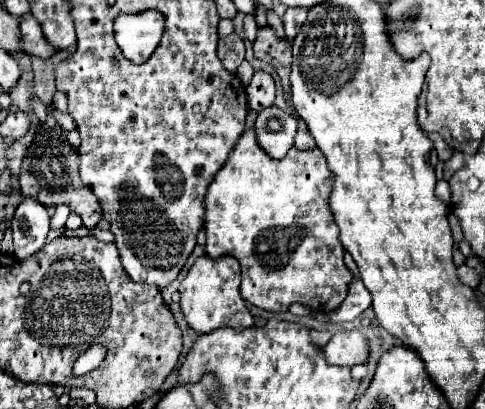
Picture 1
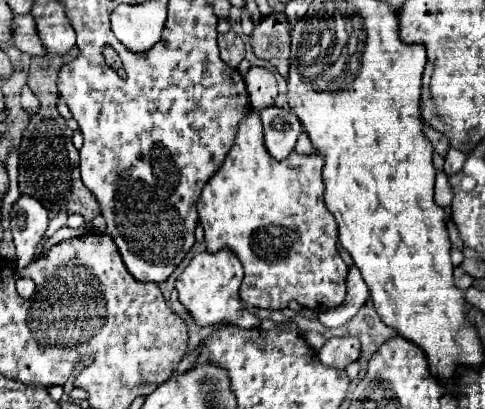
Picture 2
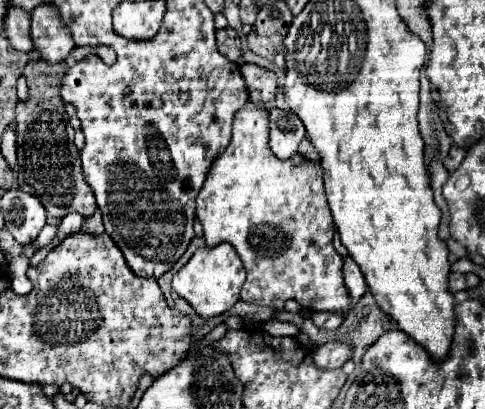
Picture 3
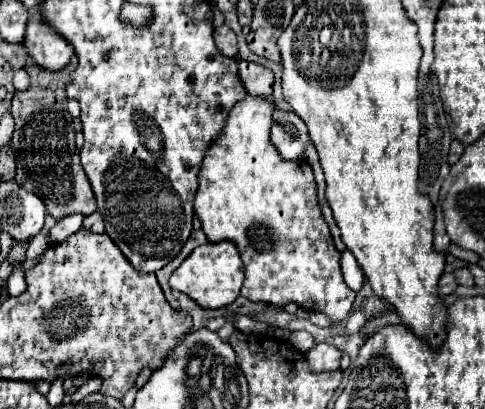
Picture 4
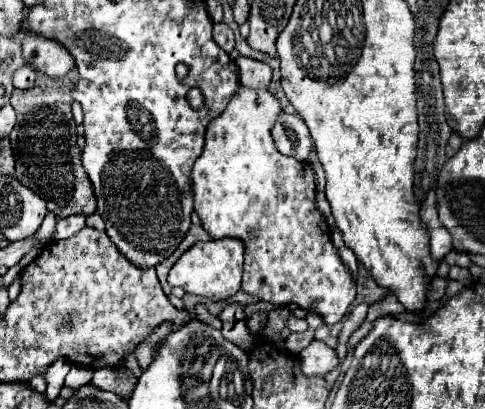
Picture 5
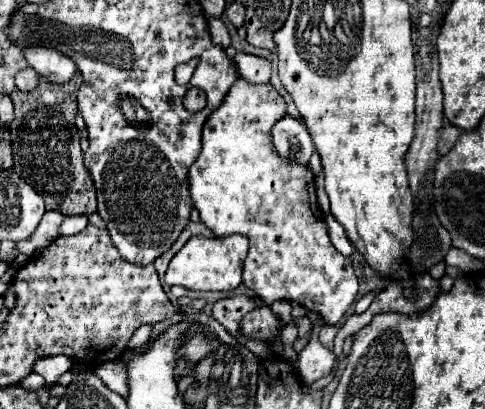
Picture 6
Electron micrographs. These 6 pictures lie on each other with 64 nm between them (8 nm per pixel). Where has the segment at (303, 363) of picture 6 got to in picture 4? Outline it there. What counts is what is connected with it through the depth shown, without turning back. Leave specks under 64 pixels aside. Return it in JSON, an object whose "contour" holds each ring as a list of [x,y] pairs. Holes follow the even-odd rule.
{"contour":[[[314,344],[306,354],[306,362],[312,372],[332,372],[340,368],[342,352],[332,344]]]}

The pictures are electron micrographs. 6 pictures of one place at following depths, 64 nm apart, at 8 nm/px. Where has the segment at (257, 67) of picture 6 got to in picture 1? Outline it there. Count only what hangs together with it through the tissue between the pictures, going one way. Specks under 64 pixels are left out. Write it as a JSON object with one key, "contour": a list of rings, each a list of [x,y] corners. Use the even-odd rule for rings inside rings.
{"contour":[[[264,70],[254,72],[250,84],[246,86],[246,94],[248,94],[250,108],[256,110],[256,112],[272,106],[274,104],[274,98],[276,98],[274,78],[268,72],[264,72]]]}

